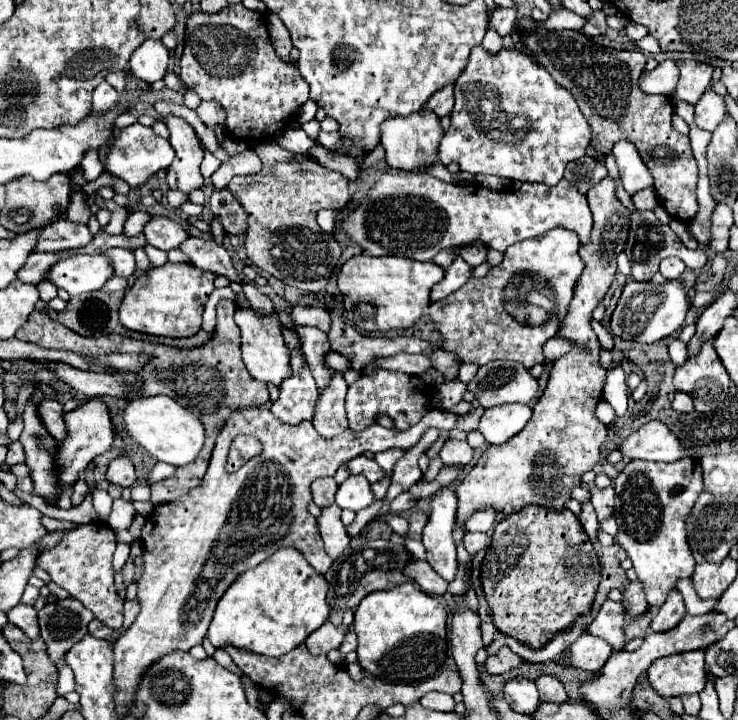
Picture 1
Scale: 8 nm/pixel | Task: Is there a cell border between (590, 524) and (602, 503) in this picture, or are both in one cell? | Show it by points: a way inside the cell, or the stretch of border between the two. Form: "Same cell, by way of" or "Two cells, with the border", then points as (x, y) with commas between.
Two cells, with the border (590, 501), (600, 523)

